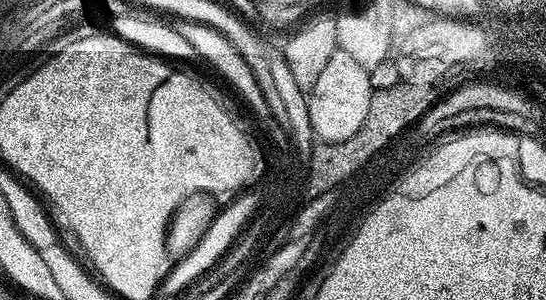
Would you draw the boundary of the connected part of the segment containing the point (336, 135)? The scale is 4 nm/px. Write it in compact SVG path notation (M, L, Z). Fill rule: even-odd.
M337 49L328 56L328 62L316 76L316 84L308 92L309 129L319 143L340 142L346 134L354 131L354 126L360 126L368 116L368 104L371 96L370 72L367 67L360 65L348 52Z

